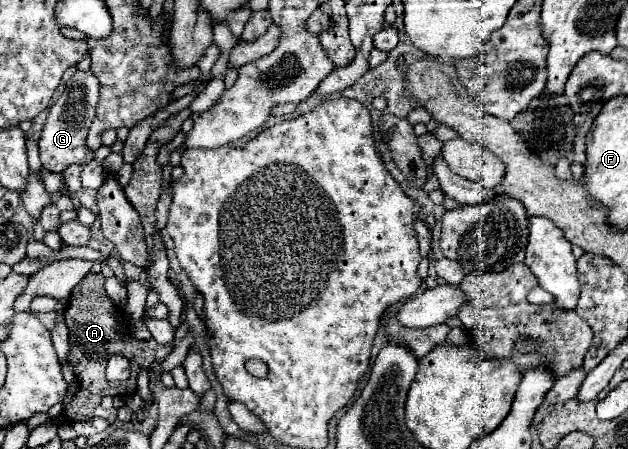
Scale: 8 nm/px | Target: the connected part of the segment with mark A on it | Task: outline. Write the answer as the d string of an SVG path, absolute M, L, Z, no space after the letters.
M88 274L84 276L84 280L80 280L80 284L76 284L76 288L72 290L72 306L66 308L64 312L66 322L68 322L68 330L70 330L70 354L68 354L68 366L72 368L72 374L76 378L76 384L80 384L74 392L72 404L66 404L62 410L64 420L72 420L72 422L86 422L92 418L94 408L100 404L100 400L106 394L128 394L132 390L136 390L136 380L134 374L128 378L126 384L110 384L106 380L106 362L110 356L114 354L122 354L126 356L130 362L136 362L136 372L140 366L146 366L146 370L150 368L150 364L154 360L164 360L170 352L172 346L162 346L156 344L156 340L136 340L132 336L128 338L120 338L116 334L116 326L120 322L120 314L116 312L114 304L110 302L110 298L104 292L104 276L102 274Z

